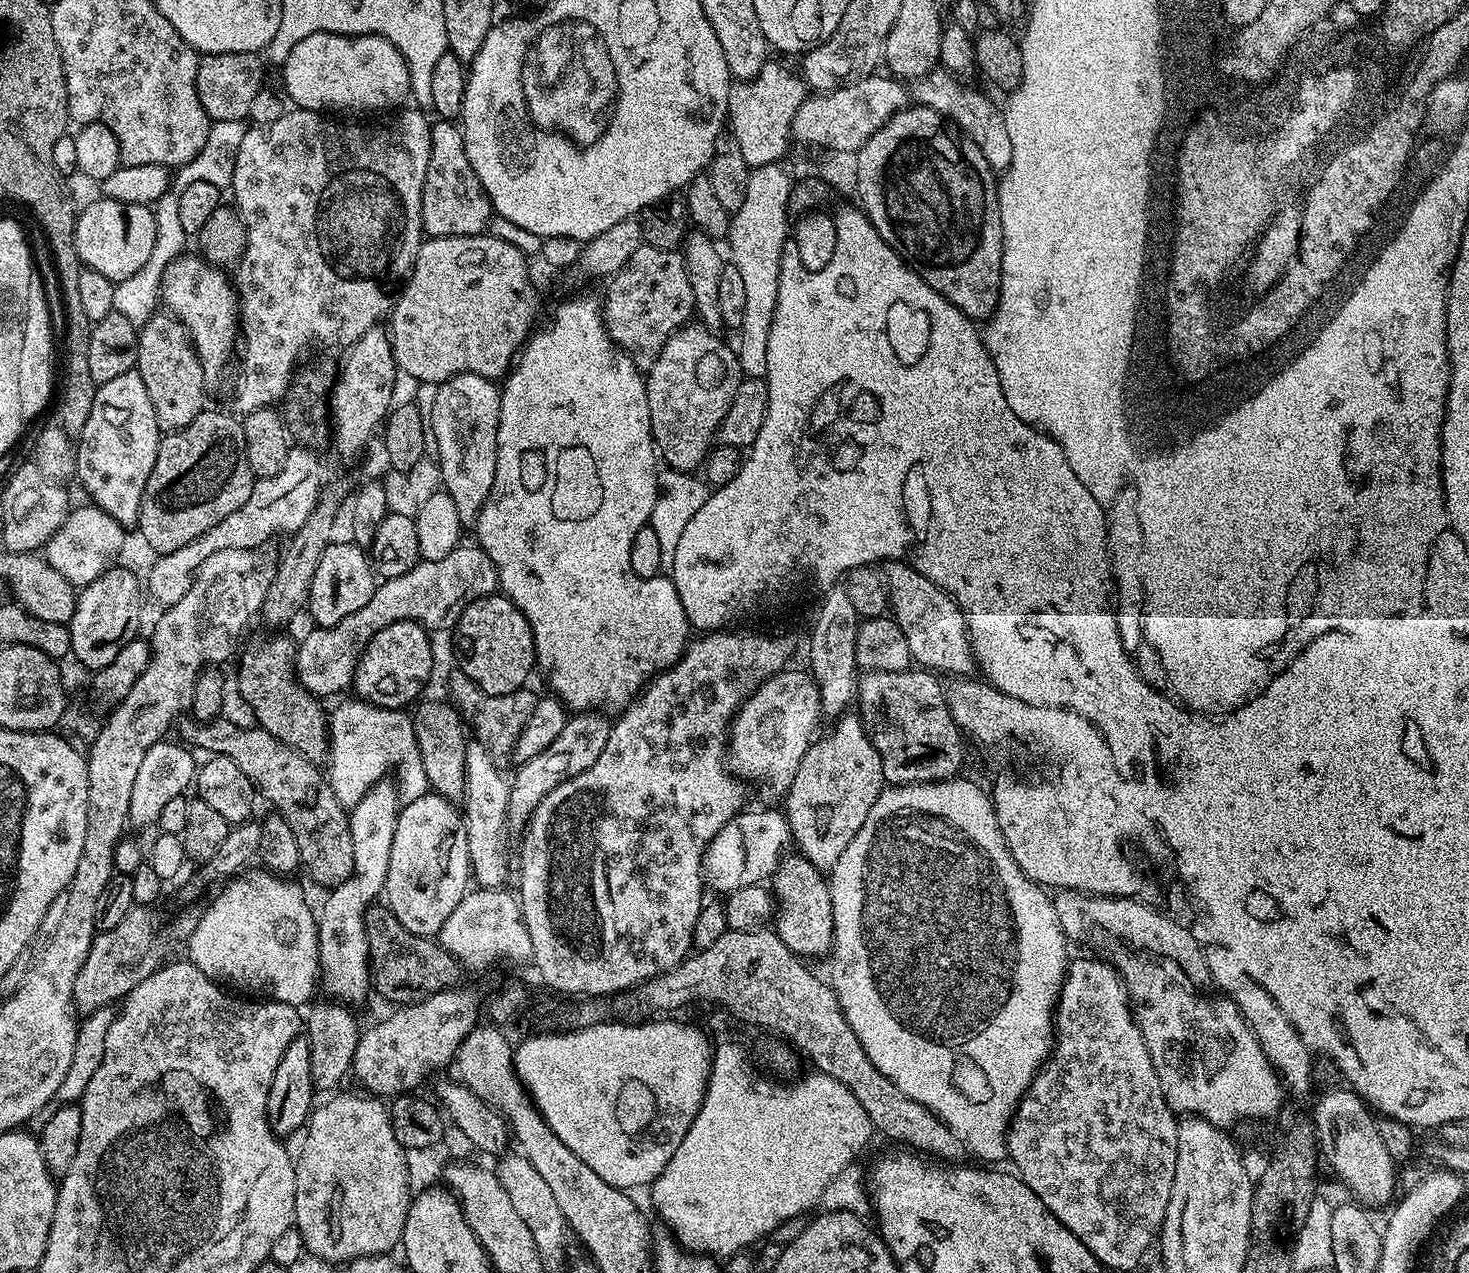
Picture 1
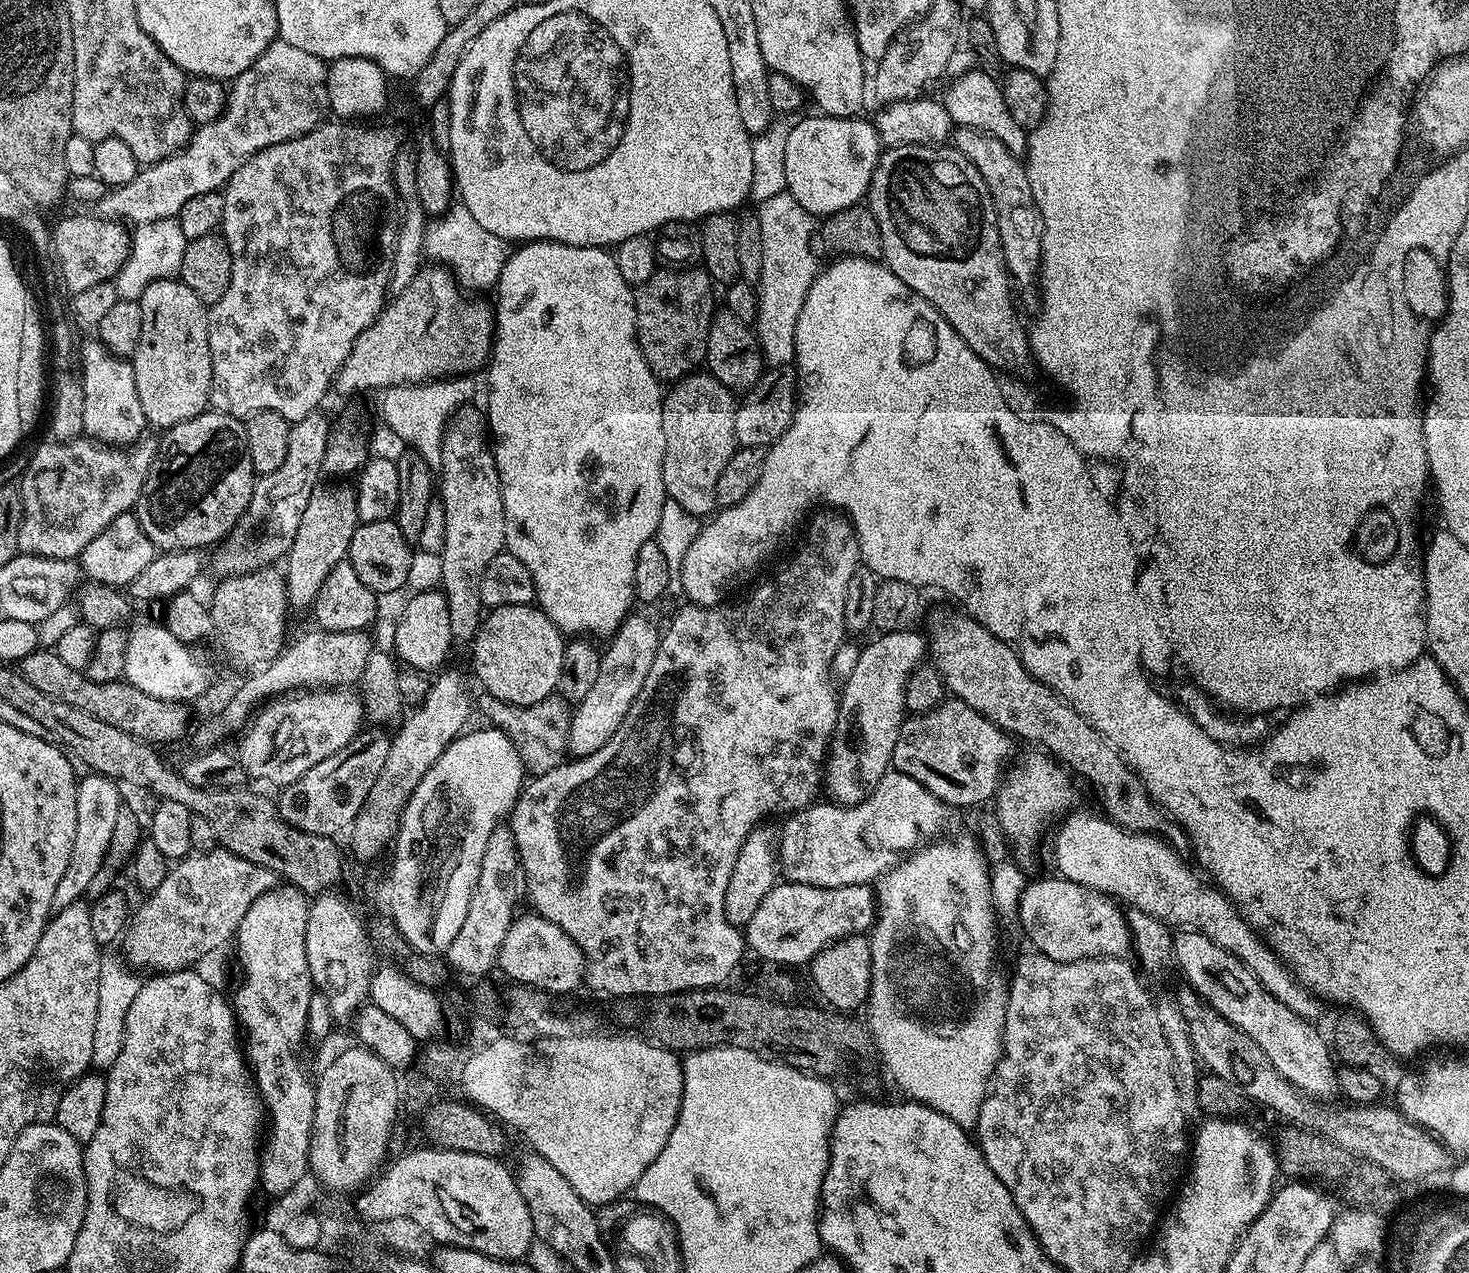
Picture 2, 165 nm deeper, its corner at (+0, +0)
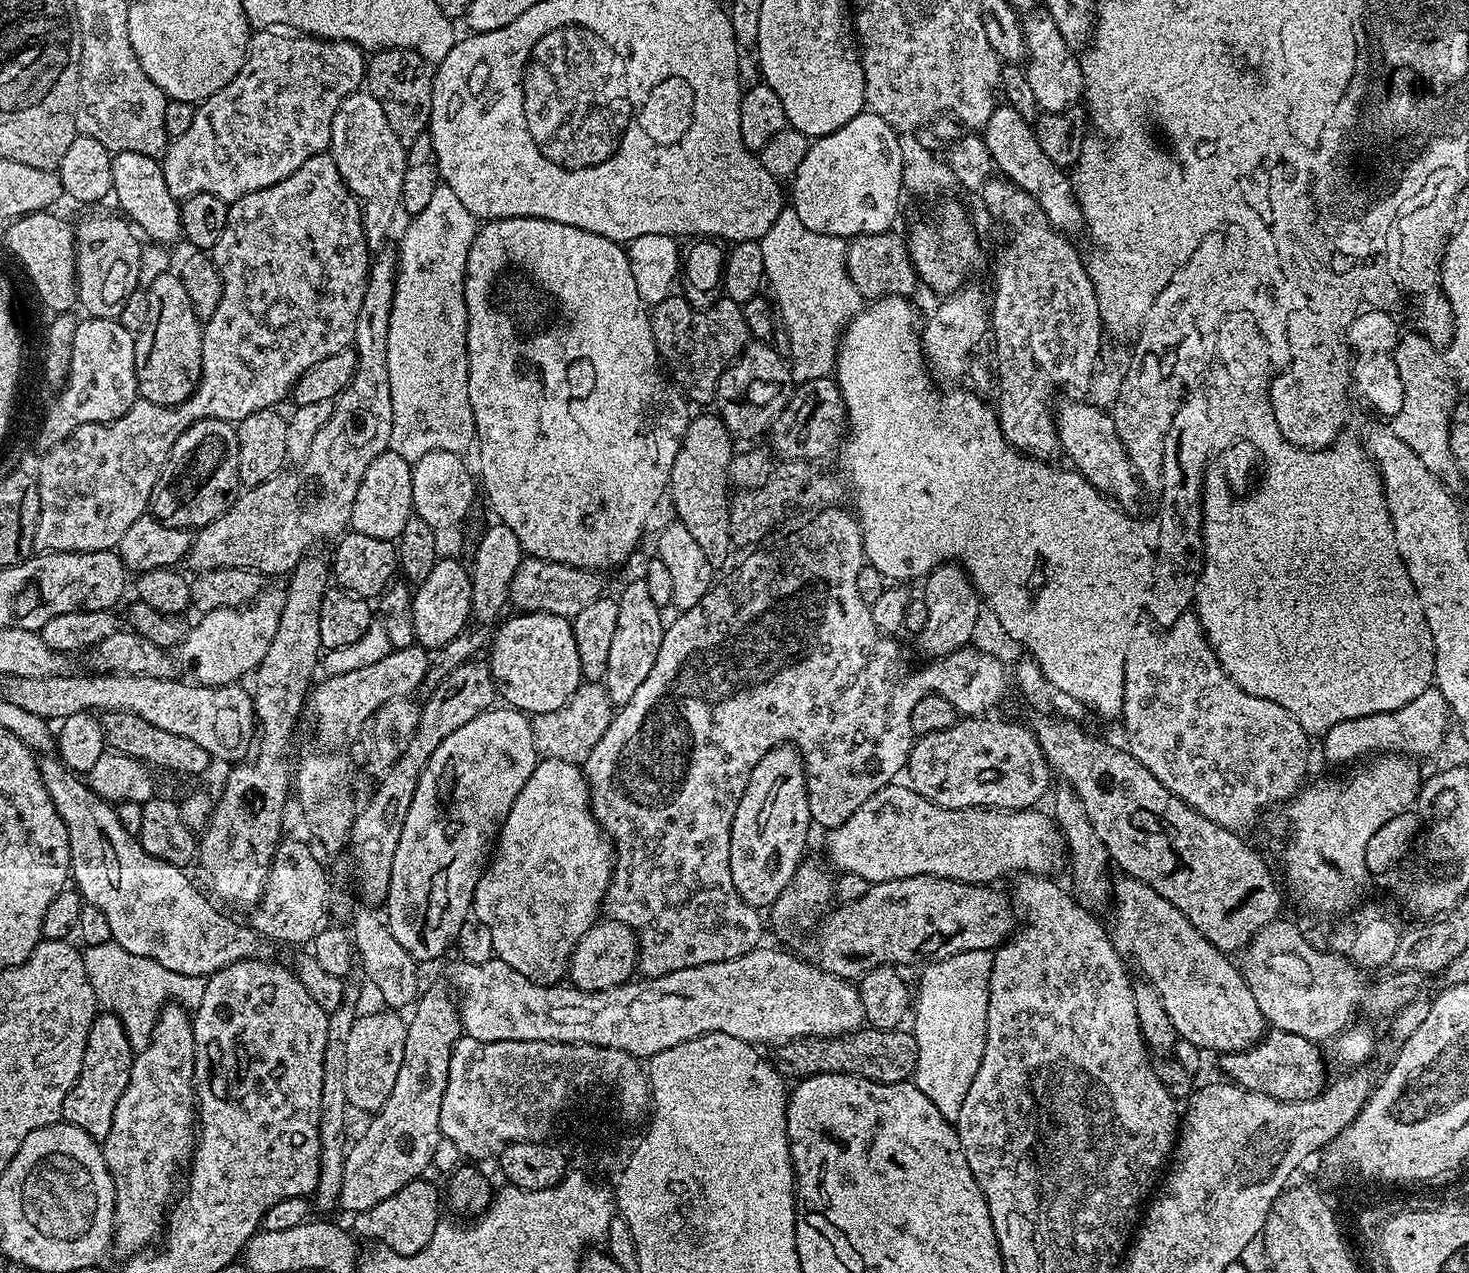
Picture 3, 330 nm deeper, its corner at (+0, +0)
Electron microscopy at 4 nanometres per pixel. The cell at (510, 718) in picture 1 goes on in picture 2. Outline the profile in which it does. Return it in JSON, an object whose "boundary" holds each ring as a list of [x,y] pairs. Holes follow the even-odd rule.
{"boundary":[[[487,694],[481,697],[478,700],[479,711],[481,708],[492,719],[489,720],[491,727],[500,728],[510,738],[510,742],[514,742],[529,777],[541,776],[546,774],[546,770],[554,770],[559,764],[565,763],[573,709],[563,696],[553,694],[530,706],[501,702]]]}

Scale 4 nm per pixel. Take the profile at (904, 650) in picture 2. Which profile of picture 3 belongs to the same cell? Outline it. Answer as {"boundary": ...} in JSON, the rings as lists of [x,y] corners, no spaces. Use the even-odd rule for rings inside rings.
{"boundary":[[[956,562],[941,564],[928,573],[923,584],[922,599],[928,607],[928,621],[918,634],[921,650],[928,658],[943,658],[957,652],[959,648],[969,647],[973,643],[972,635],[976,632],[976,623],[980,620],[982,601],[967,572]]]}

